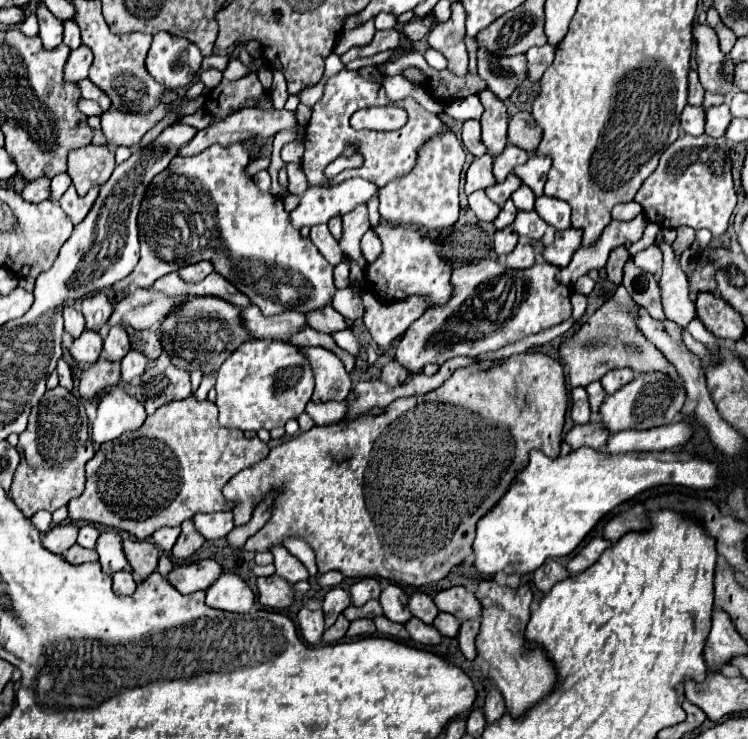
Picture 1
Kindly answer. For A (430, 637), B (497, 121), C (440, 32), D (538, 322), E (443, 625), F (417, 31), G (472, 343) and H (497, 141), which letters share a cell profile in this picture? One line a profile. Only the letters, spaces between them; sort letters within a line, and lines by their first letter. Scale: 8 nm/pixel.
A
B H
C
D G
E
F

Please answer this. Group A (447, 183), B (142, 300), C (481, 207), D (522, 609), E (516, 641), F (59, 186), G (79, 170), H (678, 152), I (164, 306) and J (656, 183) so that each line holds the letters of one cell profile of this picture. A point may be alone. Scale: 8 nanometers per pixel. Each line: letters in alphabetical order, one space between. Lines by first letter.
A
B I
C
D E
F
G
H J

